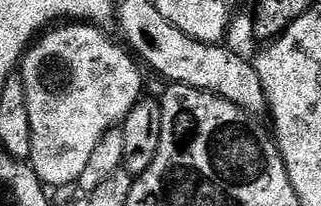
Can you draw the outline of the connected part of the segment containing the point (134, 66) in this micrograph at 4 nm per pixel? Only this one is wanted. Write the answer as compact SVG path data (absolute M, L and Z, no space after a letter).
M77 21L56 25L48 29L21 59L21 77L27 89L29 128L33 128L33 148L29 162L44 187L78 183L97 144L101 144L109 130L122 124L144 97L140 63L126 45L118 46L103 30L106 29L102 25Z

